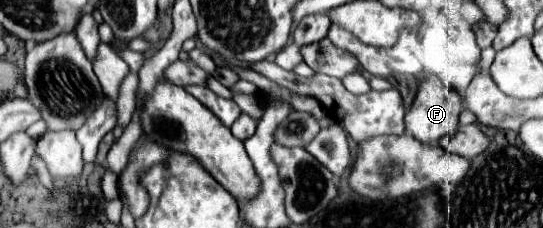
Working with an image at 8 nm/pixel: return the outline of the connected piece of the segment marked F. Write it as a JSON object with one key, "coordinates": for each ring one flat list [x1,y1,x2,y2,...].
{"coordinates":[[436,76,426,78,418,88,412,108,406,112,406,118,404,118,406,132,424,144,438,144,444,136,454,134,454,130,458,126,460,110,462,110,462,98,456,90,452,90,450,86,444,86,440,82,440,78,436,78]]}

